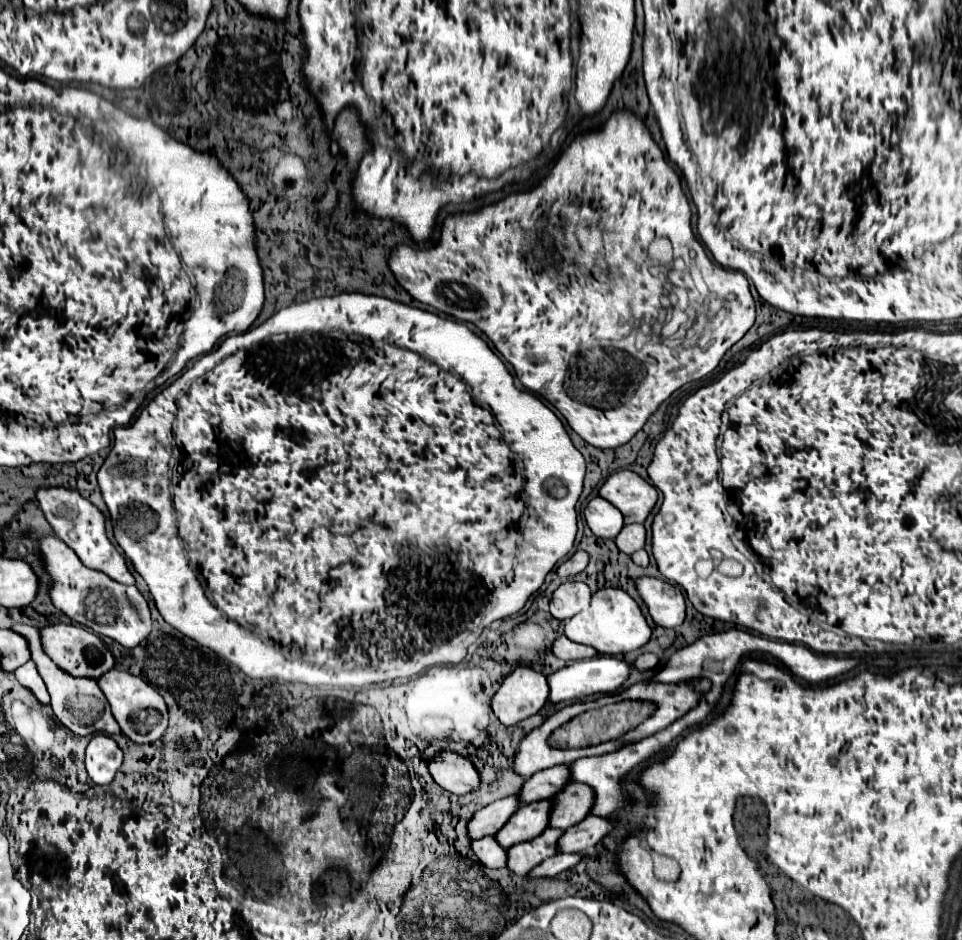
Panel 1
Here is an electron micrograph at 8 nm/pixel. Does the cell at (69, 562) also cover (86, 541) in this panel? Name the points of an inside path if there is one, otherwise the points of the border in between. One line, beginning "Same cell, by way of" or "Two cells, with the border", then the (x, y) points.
Two cells, with the border (53, 533), (72, 548), (76, 552), (76, 556), (88, 568), (99, 570), (107, 574), (112, 580), (117, 580), (120, 584), (136, 585)

